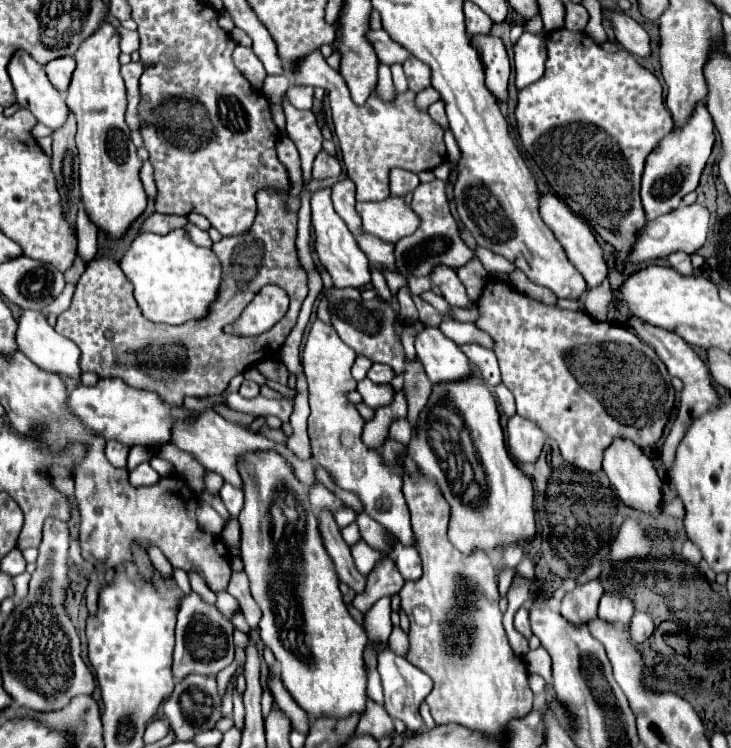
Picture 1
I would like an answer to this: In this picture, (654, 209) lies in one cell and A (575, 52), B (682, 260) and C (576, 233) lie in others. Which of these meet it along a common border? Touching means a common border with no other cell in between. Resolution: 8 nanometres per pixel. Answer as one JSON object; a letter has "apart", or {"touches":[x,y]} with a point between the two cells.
{"A":{"touches":[643,169]},"B":"apart","C":"apart"}

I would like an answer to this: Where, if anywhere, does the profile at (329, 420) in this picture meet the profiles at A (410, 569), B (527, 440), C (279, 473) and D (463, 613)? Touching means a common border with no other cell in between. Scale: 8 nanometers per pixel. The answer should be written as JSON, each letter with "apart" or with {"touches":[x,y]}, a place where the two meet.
{"A":{"touches":[406,545]},"B":"apart","C":"apart","D":{"touches":[407,508]}}

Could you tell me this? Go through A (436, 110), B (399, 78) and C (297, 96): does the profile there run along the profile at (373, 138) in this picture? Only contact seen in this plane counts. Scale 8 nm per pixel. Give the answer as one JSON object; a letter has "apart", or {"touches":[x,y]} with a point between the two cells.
{"A":{"touches":[434,120]},"B":{"touches":[401,92]},"C":{"touches":[303,85]}}

